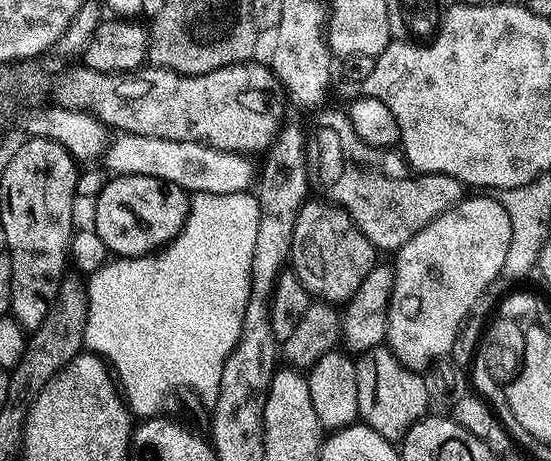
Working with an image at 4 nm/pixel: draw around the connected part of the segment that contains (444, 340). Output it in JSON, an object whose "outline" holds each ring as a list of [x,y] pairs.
{"outline":[[[469,195],[458,200],[453,207],[448,208],[443,214],[436,216],[430,224],[423,226],[423,230],[416,232],[402,248],[396,249],[395,256],[397,256],[397,261],[394,263],[392,262],[391,264],[393,272],[393,289],[390,291],[389,304],[386,310],[384,343],[393,351],[395,358],[399,358],[401,365],[405,368],[409,368],[412,372],[424,374],[428,372],[434,364],[452,353],[455,342],[457,341],[457,335],[461,332],[461,325],[464,324],[465,319],[469,317],[471,306],[475,306],[475,298],[479,298],[479,294],[483,294],[483,290],[487,290],[487,286],[491,286],[491,282],[498,279],[504,270],[504,259],[507,258],[508,246],[511,244],[511,218],[508,217],[506,210],[500,204],[499,200],[492,195]]]}

